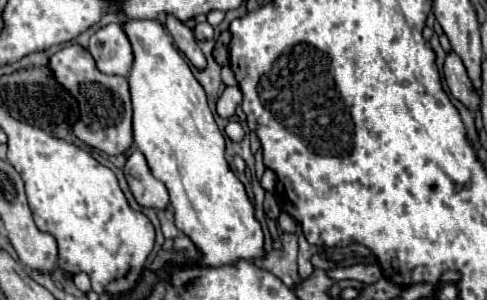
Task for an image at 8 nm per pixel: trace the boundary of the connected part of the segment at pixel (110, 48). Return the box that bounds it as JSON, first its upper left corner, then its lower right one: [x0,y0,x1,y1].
[89,24,133,74]

